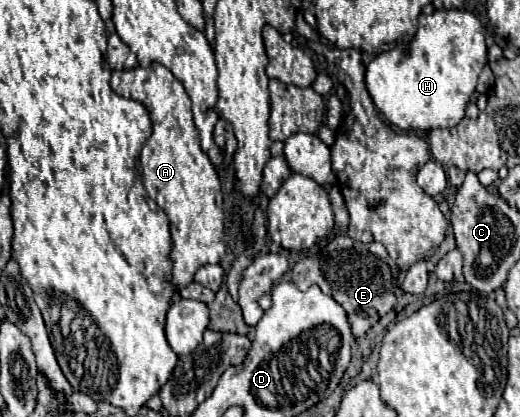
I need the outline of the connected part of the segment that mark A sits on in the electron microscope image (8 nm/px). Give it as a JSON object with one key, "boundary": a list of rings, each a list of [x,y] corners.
{"boundary":[[[151,64],[149,68],[133,68],[133,70],[125,70],[125,72],[115,72],[115,90],[117,94],[121,94],[123,88],[123,96],[129,96],[137,102],[141,102],[149,114],[151,114],[151,122],[153,122],[153,134],[147,138],[143,150],[141,150],[141,168],[143,168],[143,186],[147,190],[147,194],[165,210],[165,214],[169,216],[171,222],[171,240],[173,240],[173,248],[171,248],[171,262],[173,262],[173,270],[171,270],[171,284],[175,288],[175,296],[177,290],[191,284],[193,282],[193,274],[205,266],[205,264],[217,264],[221,260],[221,256],[225,254],[225,212],[223,212],[223,196],[221,196],[221,182],[219,176],[209,160],[209,156],[201,150],[199,146],[199,130],[193,122],[193,112],[191,112],[191,100],[183,88],[183,84],[171,74],[171,70],[167,70],[163,64]]]}

